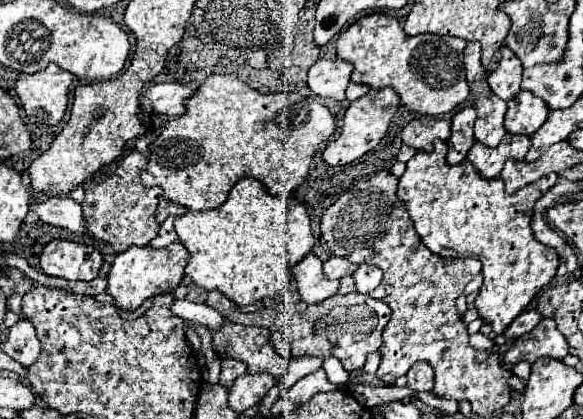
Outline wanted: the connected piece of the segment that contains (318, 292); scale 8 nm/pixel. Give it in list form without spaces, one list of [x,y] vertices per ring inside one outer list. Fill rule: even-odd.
[[[306,255],[300,263],[292,267],[292,273],[298,283],[298,293],[304,303],[318,303],[336,293],[338,281],[326,279],[322,273],[322,261],[316,255]]]

